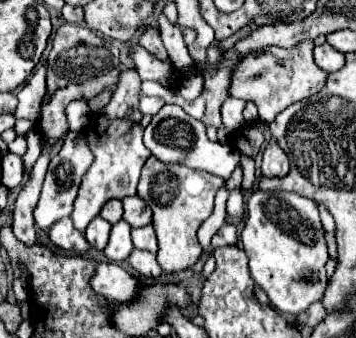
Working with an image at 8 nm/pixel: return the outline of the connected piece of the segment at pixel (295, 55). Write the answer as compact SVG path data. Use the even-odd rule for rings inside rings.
M303 39L301 43L297 43L297 47L291 47L291 49L275 47L275 53L263 51L261 55L263 59L241 59L235 65L231 75L229 95L243 101L253 101L259 107L259 117L267 123L271 123L289 105L321 91L321 87L327 81L327 73L319 69L313 61L309 39Z

